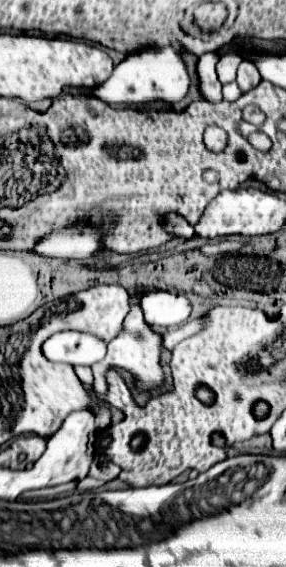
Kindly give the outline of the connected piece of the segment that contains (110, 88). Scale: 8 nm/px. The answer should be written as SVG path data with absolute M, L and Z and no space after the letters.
M149 47L149 49L141 49L137 53L127 55L125 61L115 67L109 79L89 93L99 97L101 101L107 101L109 105L115 105L115 103L139 105L139 103L151 103L151 101L177 103L187 95L187 91L189 91L189 75L187 75L183 57L175 53L175 49L171 47L165 47L165 49Z

